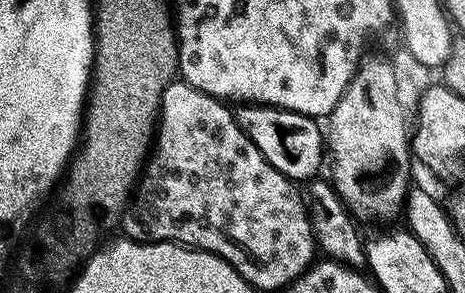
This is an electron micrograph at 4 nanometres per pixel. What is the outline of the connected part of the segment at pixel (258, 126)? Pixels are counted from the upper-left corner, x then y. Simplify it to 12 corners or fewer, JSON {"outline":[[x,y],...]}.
{"outline":[[245,103],[237,126],[283,176],[318,176],[323,129],[276,105]]}

